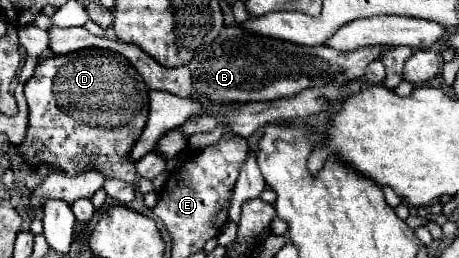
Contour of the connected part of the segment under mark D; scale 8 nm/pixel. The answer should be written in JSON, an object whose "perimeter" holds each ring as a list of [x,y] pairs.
{"perimeter":[[[85,48],[65,56],[45,58],[37,64],[29,84],[25,84],[25,96],[29,102],[29,128],[17,146],[17,154],[31,168],[53,164],[53,170],[67,170],[67,174],[99,168],[105,178],[121,178],[129,184],[137,182],[135,160],[129,158],[129,150],[141,136],[149,116],[149,86],[125,56],[101,48]]]}

